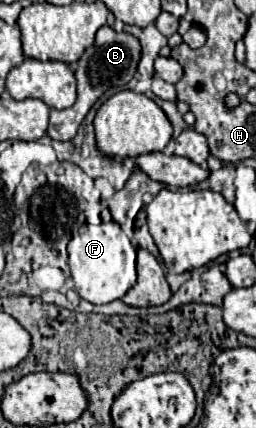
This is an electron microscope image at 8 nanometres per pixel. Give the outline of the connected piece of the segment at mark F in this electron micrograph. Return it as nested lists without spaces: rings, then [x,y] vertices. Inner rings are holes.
[[[103,222],[97,226],[85,224],[79,234],[67,246],[69,250],[69,268],[75,282],[77,294],[93,304],[109,304],[117,298],[123,298],[127,290],[135,284],[135,248],[131,240],[123,234],[121,226],[115,222]]]

